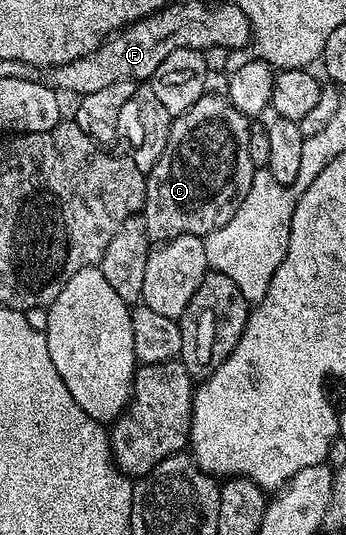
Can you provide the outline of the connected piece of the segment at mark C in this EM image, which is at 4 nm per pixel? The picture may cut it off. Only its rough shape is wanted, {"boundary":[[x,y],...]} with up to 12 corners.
{"boundary":[[224,94],[173,119],[146,176],[149,241],[203,238],[250,190],[251,128]]}

